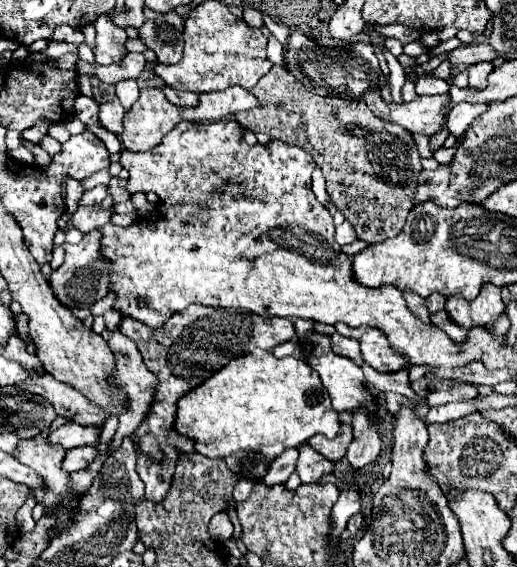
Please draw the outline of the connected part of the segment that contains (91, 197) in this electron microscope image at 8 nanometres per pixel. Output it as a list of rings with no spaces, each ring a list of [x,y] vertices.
[[[98,185],[98,187],[90,189],[90,191],[86,191],[86,193],[80,197],[78,205],[80,205],[80,207],[82,207],[82,205],[100,205],[104,199],[106,199],[106,185]]]

